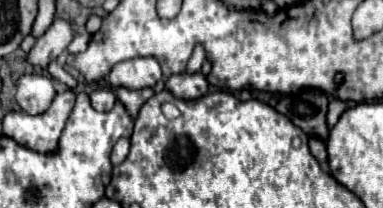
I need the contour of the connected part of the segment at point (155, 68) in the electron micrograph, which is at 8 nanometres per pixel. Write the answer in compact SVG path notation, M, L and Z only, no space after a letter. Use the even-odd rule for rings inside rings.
M132 58L114 66L114 70L108 76L108 84L114 88L124 86L128 90L140 90L154 88L156 82L160 82L160 78L162 70L156 58Z

